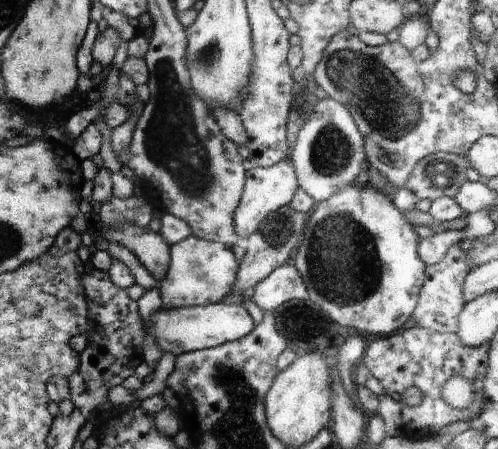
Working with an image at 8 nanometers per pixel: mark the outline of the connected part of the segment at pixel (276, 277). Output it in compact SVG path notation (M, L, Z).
M283 265L256 284L252 300L263 312L274 311L291 299L309 300L304 282L294 265Z

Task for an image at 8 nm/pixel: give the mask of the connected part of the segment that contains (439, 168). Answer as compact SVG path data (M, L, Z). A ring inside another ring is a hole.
M432 153L418 162L414 166L406 184L401 188L412 191L418 199L437 200L442 196L455 198L458 188L467 182L466 170L470 167L469 161L465 156L456 156L454 153Z

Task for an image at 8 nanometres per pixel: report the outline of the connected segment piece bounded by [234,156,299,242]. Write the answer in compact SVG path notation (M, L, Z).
M284 158L278 164L268 167L255 167L245 172L243 194L239 206L234 214L234 226L241 237L242 242L248 239L250 234L256 232L257 225L268 217L270 212L274 213L278 208L289 205L298 190L298 176L294 171L291 158Z

